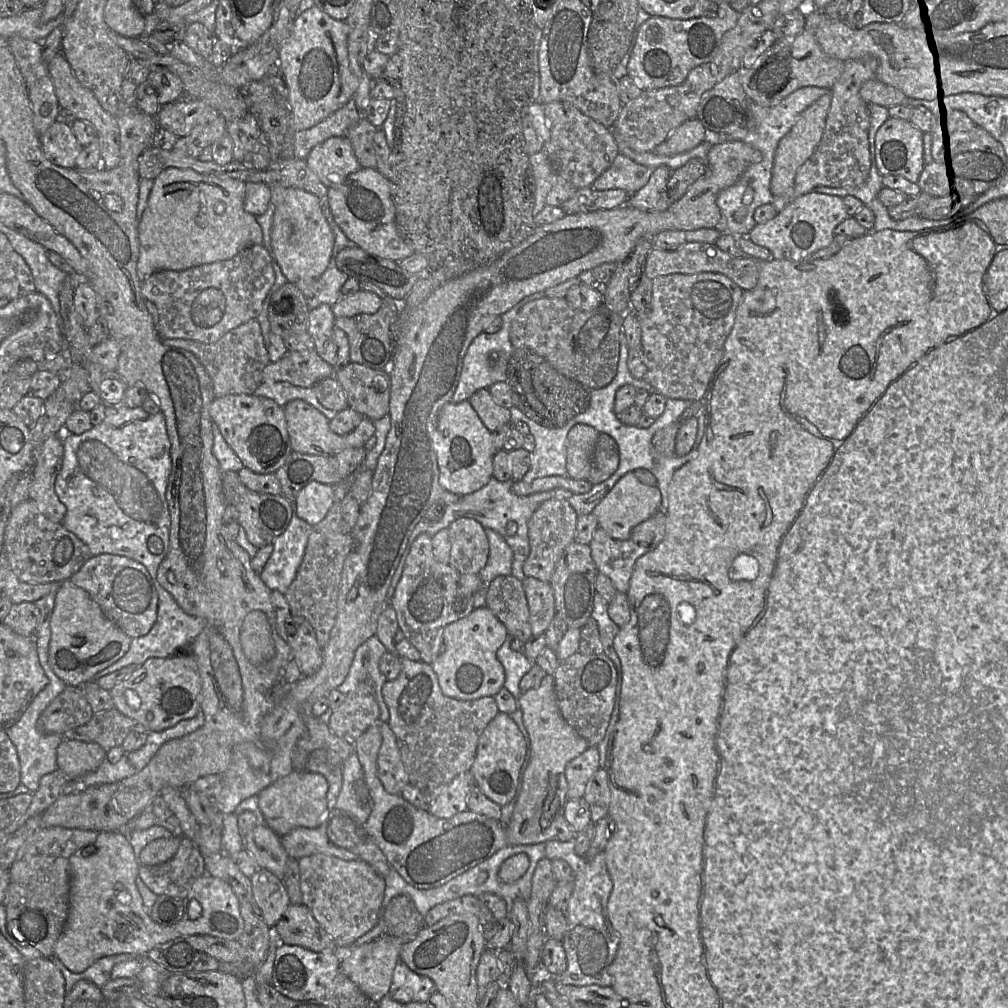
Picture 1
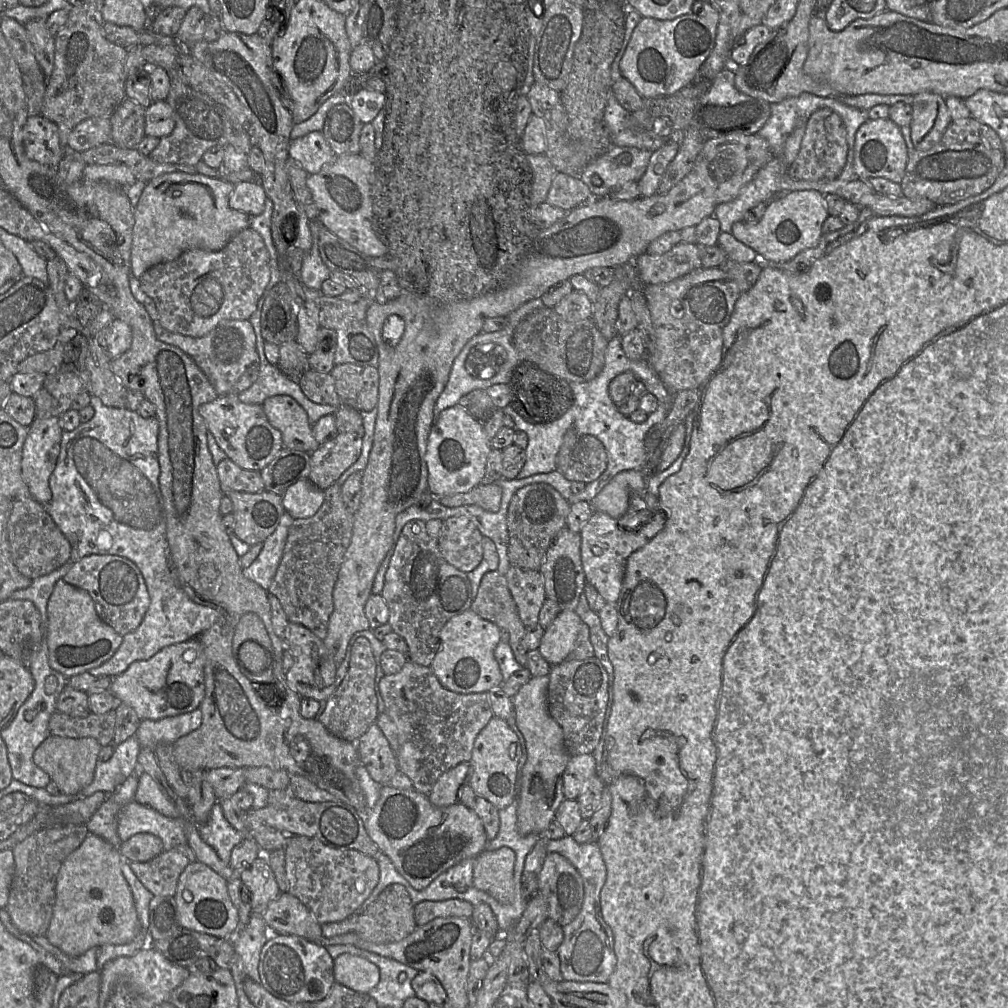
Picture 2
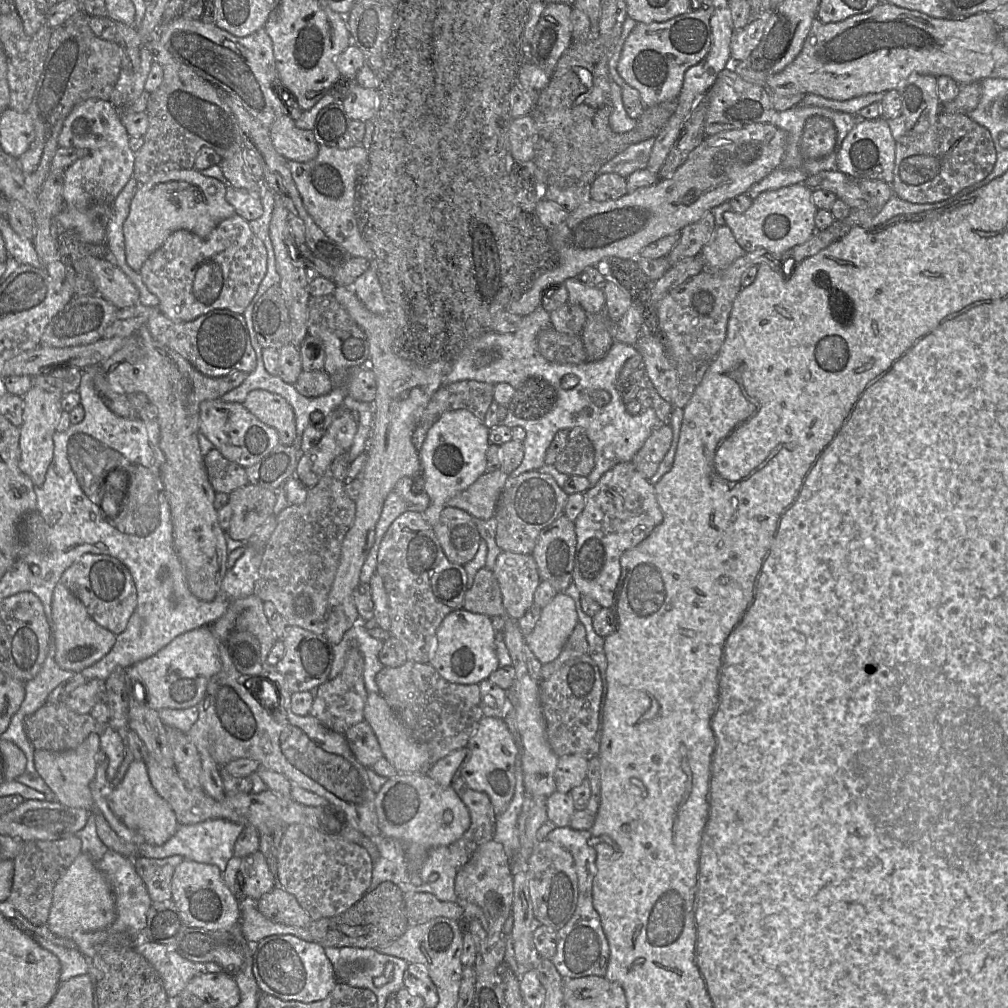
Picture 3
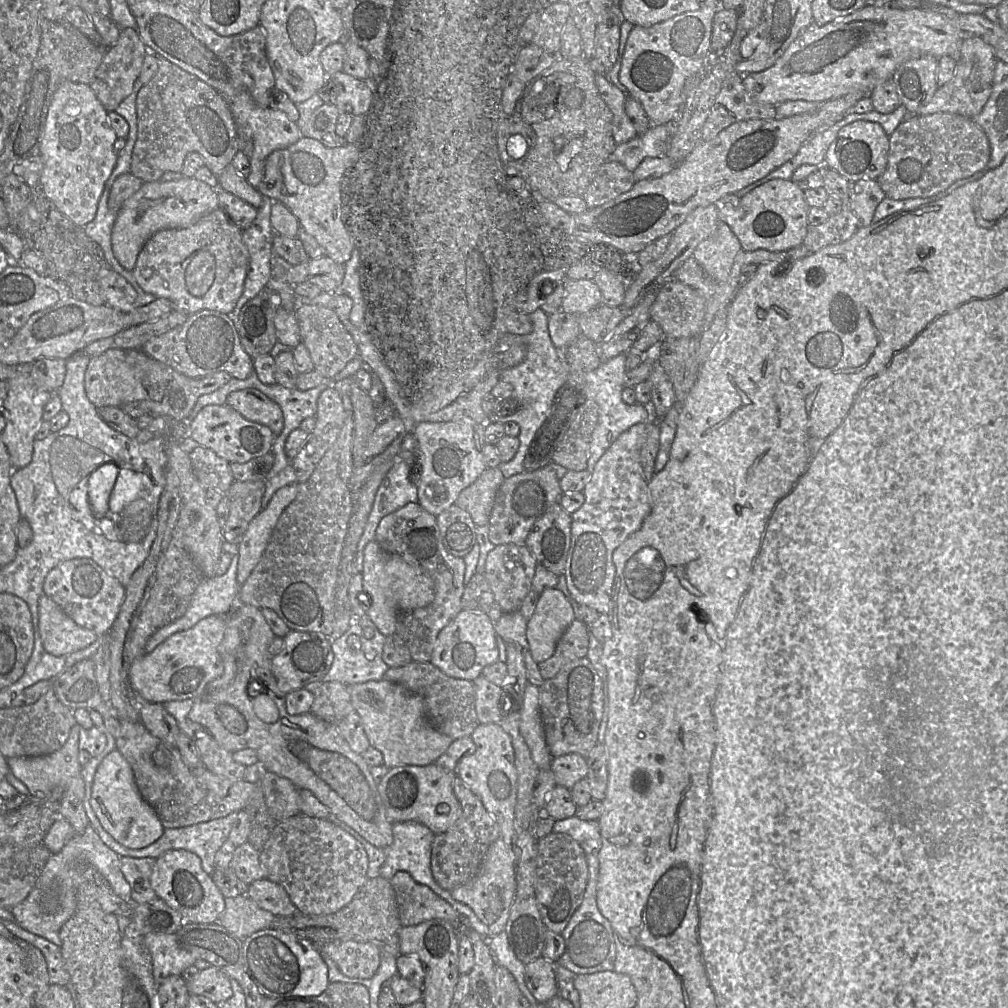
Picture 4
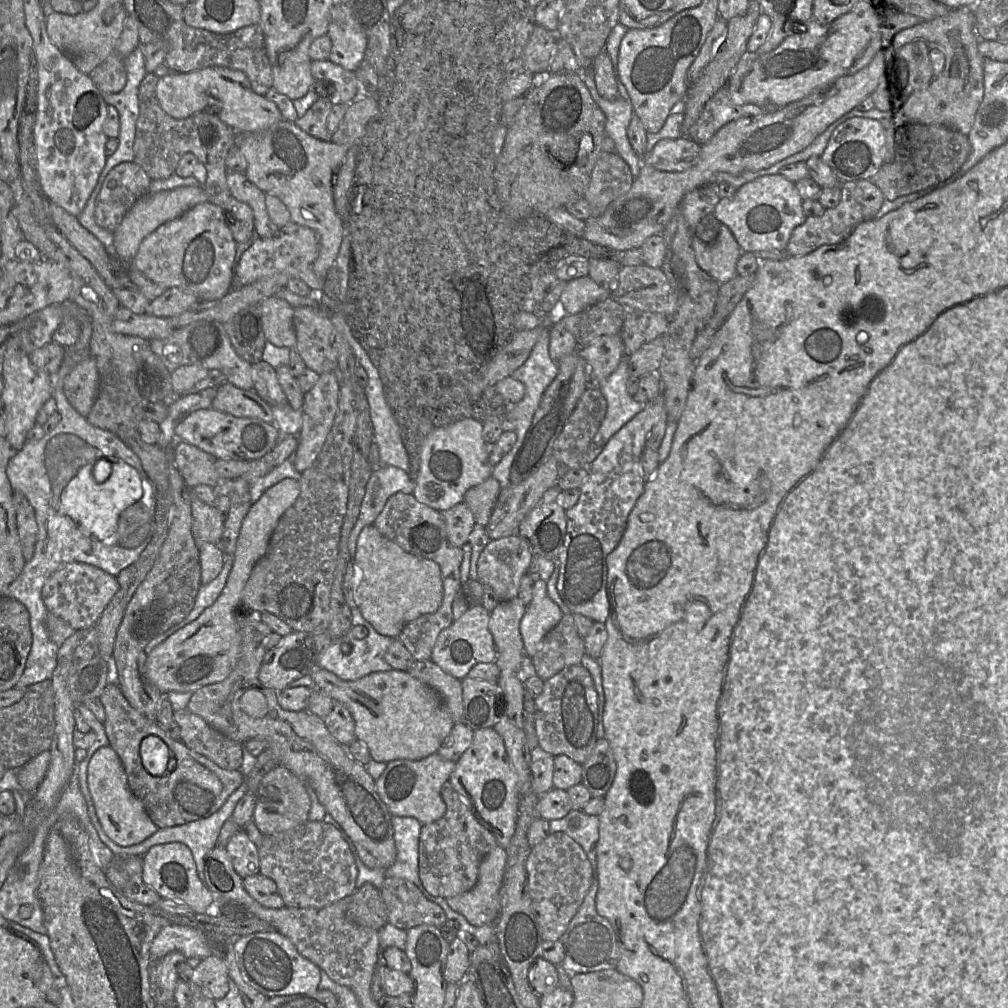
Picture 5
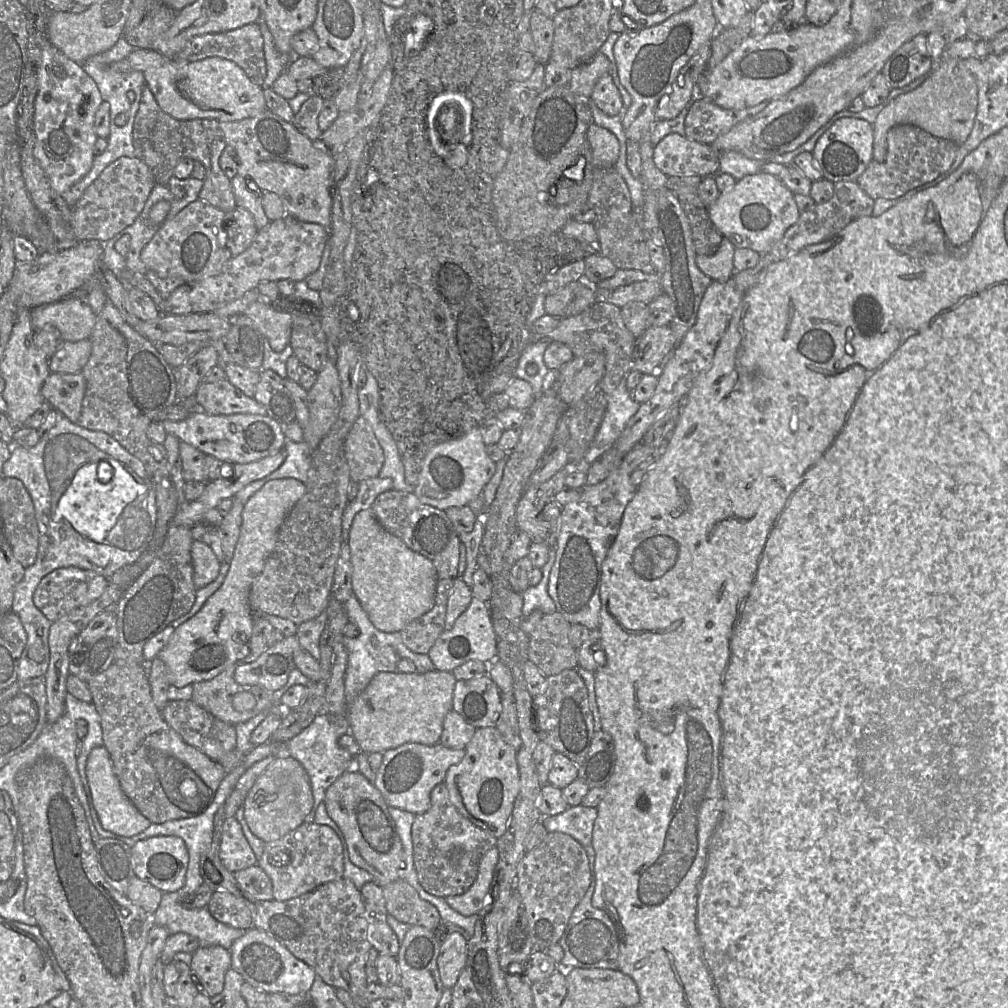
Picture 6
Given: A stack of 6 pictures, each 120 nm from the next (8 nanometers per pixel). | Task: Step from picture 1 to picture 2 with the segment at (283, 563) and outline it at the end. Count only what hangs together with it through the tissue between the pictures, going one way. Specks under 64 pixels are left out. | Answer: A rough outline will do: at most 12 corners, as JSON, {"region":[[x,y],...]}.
{"region":[[284,513],[243,575],[269,588],[294,518]]}

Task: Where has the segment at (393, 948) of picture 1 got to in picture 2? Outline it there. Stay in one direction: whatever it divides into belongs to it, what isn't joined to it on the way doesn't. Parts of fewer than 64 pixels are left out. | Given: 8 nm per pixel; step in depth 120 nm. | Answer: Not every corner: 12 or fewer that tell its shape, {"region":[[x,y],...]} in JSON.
{"region":[[341,954],[335,982],[367,994],[380,980],[369,960]]}

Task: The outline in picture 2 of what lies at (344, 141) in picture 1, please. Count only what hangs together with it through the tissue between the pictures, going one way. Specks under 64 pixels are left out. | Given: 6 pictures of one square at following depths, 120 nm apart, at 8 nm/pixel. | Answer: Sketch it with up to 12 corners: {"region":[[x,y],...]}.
{"region":[[319,131],[292,139],[289,157],[317,174],[337,155]]}

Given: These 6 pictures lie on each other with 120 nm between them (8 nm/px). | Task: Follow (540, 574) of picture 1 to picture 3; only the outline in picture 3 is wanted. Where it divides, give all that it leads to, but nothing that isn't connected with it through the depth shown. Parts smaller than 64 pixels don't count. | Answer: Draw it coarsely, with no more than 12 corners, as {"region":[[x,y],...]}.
{"region":[[537,470],[508,475],[497,501],[502,551],[532,554],[568,495]]}

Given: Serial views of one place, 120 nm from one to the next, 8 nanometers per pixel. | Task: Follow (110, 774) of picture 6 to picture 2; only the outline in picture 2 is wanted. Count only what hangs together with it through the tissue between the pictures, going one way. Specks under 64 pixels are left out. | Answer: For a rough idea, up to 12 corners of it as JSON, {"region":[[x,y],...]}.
{"region":[[145,772],[133,801],[164,817],[179,817],[175,798]]}

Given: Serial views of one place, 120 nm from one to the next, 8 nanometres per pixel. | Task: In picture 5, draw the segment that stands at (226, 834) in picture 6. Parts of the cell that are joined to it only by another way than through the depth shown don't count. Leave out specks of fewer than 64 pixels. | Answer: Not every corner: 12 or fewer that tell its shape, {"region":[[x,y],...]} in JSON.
{"region":[[239,829],[225,847],[242,879],[260,873],[259,849]]}

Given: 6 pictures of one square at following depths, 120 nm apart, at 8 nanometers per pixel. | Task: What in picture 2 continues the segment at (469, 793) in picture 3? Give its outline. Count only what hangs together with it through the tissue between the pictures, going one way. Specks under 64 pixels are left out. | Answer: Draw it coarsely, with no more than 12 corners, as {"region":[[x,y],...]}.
{"region":[[465,783],[459,802],[480,817],[488,841],[499,830],[499,809]]}

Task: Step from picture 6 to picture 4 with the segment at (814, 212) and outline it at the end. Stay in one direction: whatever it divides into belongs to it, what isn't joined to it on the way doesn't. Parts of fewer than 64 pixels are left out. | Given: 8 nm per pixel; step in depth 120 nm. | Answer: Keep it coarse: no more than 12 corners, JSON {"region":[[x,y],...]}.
{"region":[[876,180],[851,182],[841,210],[808,225],[810,253],[870,225],[886,197]]}

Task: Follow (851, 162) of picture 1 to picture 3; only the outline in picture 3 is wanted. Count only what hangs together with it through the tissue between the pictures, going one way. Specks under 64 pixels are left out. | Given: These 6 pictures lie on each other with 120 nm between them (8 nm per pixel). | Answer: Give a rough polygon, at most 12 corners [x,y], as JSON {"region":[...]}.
{"region":[[822,116],[805,122],[800,141],[803,159],[831,154],[833,122]]}

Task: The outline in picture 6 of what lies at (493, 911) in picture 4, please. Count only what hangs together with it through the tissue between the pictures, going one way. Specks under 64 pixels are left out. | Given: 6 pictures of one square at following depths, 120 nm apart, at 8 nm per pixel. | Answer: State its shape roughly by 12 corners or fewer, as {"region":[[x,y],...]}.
{"region":[[499,853],[484,854],[463,894],[445,898],[464,916],[477,915],[488,899]]}

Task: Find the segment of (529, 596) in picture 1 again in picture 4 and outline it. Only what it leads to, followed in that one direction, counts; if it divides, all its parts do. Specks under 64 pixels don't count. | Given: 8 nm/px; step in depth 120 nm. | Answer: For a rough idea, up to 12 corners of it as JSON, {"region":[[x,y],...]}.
{"region":[[525,544],[497,545],[484,576],[504,613],[532,590],[536,559]]}

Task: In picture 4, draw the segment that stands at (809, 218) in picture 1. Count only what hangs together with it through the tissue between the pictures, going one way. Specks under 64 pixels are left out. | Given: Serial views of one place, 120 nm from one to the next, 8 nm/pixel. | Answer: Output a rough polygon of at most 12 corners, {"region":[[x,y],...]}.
{"region":[[772,179],[718,218],[743,250],[778,252],[803,243],[804,190]]}

